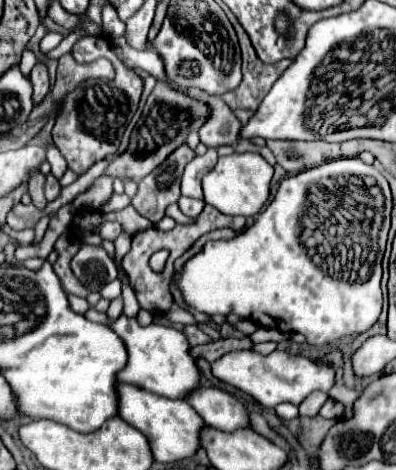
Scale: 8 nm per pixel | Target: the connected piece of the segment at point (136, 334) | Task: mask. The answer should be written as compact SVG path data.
M89 309L85 313L89 321L101 323L111 327L125 343L127 347L127 367L117 375L119 381L123 383L133 383L141 389L147 389L151 393L169 397L169 399L185 399L189 391L199 387L199 369L197 361L189 353L189 343L187 337L167 325L161 323L151 323L151 325L139 325L137 317L127 317L121 313L115 321L107 317L107 313L99 313L95 309Z

